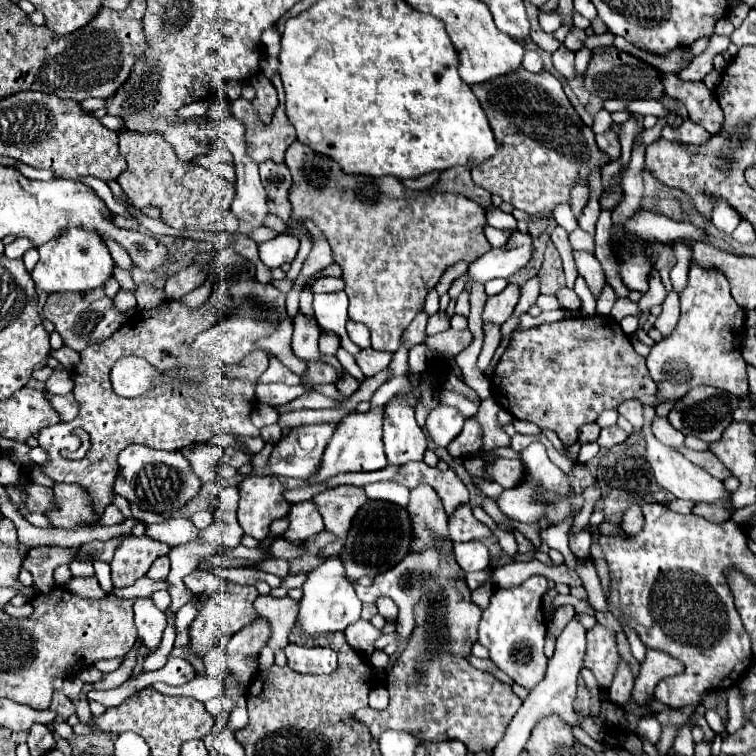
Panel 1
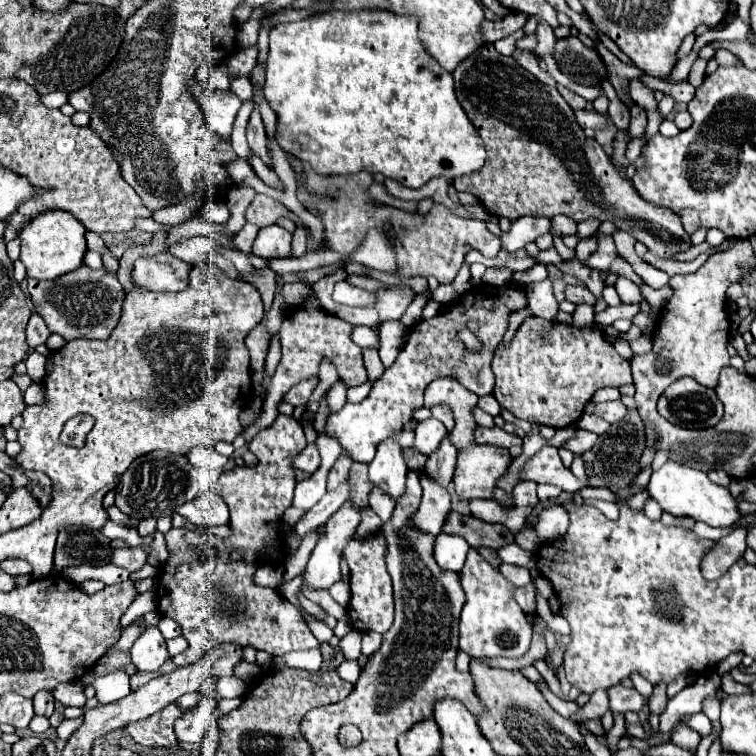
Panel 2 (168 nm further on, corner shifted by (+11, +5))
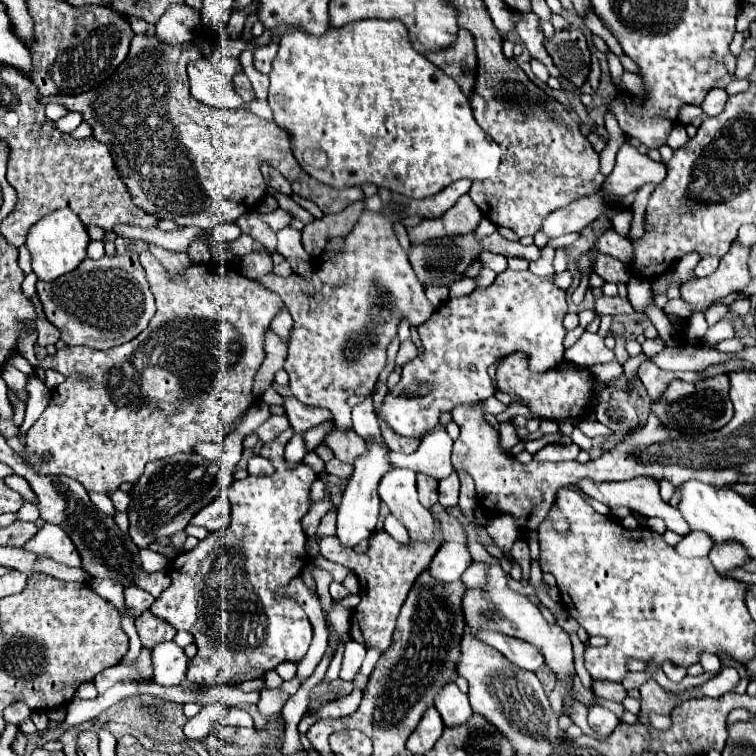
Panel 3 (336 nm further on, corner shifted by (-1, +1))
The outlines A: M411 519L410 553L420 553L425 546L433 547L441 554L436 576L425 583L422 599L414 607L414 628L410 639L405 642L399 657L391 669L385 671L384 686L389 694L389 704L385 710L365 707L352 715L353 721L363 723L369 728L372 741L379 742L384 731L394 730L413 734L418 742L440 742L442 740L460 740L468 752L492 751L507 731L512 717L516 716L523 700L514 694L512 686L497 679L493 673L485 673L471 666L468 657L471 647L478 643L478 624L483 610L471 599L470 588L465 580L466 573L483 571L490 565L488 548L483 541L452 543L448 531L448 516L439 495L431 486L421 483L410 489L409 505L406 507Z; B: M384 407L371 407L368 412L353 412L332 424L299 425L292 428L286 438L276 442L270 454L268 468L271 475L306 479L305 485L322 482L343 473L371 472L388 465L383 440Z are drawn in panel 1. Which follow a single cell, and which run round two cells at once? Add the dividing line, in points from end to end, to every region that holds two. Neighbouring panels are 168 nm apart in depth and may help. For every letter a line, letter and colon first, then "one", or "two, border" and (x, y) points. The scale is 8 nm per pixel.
A: two, border (452, 543), (451, 550), (455, 562), (465, 573)
B: two, border (337, 422), (330, 439), (323, 448), (322, 458), (319, 461), (318, 467), (306, 479)

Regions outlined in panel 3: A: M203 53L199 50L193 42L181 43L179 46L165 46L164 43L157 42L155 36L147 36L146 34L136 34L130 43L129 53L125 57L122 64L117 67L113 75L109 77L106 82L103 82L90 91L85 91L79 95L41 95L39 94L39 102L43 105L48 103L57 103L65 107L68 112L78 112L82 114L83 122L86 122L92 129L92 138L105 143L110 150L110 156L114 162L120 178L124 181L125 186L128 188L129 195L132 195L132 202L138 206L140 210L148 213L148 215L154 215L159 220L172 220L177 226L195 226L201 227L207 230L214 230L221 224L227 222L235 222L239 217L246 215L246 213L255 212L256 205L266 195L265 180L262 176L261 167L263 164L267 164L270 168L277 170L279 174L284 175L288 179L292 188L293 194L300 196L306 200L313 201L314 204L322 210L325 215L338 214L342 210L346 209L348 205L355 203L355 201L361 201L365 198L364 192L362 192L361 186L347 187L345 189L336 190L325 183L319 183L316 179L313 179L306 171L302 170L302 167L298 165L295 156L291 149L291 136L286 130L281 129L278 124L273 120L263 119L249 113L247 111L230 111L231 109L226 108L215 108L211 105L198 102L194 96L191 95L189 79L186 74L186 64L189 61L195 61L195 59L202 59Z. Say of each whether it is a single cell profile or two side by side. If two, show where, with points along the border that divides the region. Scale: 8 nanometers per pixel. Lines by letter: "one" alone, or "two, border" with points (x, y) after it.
A: one

